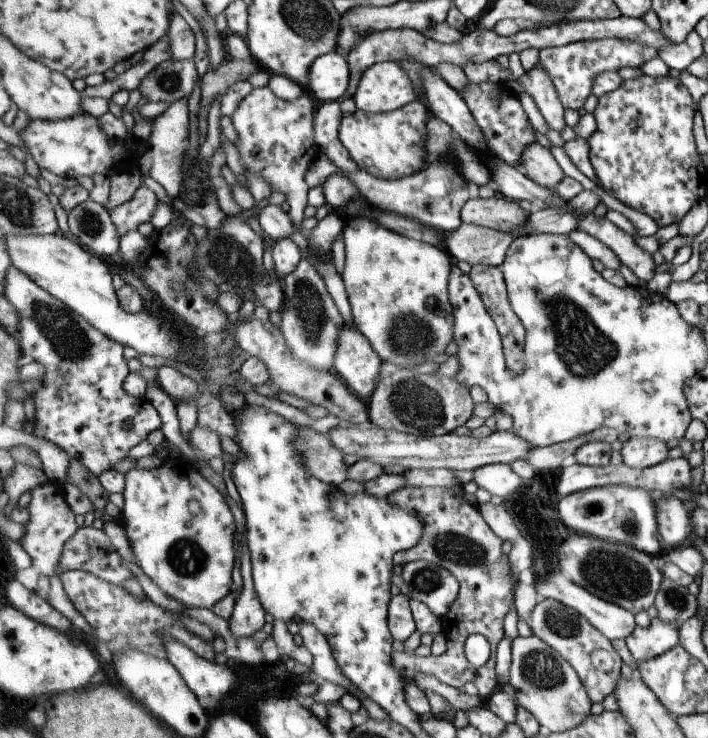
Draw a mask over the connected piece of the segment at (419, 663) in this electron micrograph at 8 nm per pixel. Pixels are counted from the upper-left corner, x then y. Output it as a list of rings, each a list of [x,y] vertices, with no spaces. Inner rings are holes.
[[[403,486],[395,490],[387,500],[393,506],[414,511],[425,525],[425,534],[417,547],[397,552],[395,563],[403,567],[413,561],[425,560],[435,566],[446,568],[459,580],[460,593],[444,618],[443,632],[448,649],[443,656],[428,657],[409,652],[394,652],[393,664],[407,682],[413,681],[417,673],[435,676],[441,682],[463,690],[466,682],[472,682],[478,689],[478,696],[488,699],[501,688],[497,678],[497,647],[504,639],[503,622],[515,600],[517,578],[511,572],[509,558],[503,552],[503,538],[487,524],[479,507],[455,496],[453,490],[441,487]],[[471,634],[484,634],[493,646],[493,657],[481,668],[475,668],[465,656],[465,640]]]

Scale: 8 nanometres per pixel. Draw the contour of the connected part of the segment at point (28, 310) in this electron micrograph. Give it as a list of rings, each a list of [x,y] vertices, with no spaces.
[[[11,264],[8,272],[8,286],[4,295],[13,303],[20,314],[18,339],[26,355],[39,360],[46,366],[45,384],[34,394],[35,415],[26,416],[23,430],[29,434],[40,435],[66,451],[73,460],[80,460],[95,476],[111,470],[129,456],[129,452],[149,438],[151,432],[162,430],[162,418],[152,401],[146,396],[137,398],[125,392],[125,380],[128,378],[129,366],[125,362],[124,344],[109,338],[104,332],[97,330],[76,313],[73,308],[50,292],[41,288],[25,272],[21,272]]]

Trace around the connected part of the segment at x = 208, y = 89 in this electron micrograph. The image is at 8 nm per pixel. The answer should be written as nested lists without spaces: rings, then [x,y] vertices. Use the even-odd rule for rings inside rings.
[[[228,34],[227,62],[219,68],[208,68],[201,78],[199,108],[210,112],[213,102],[221,98],[233,84],[246,80],[253,73],[261,72],[259,61],[253,58],[249,50],[248,41],[243,36]]]

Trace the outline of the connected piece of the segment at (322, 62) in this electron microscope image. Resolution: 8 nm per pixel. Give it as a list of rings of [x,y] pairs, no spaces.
[[[337,51],[331,52],[313,62],[308,93],[325,103],[341,100],[347,94],[351,80],[347,56],[341,56]]]

